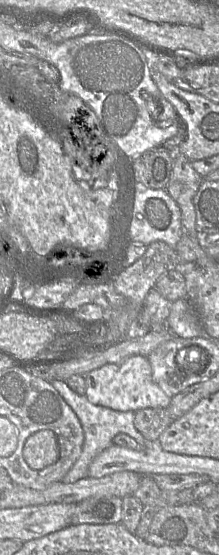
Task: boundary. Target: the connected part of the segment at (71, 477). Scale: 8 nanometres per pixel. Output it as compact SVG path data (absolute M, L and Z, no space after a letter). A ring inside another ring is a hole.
M52 380L51 384L75 412L84 431L84 443L81 455L68 473L63 477L63 483L74 483L80 479L88 477L90 463L100 452L112 444L113 438L118 434L129 435L142 446L150 445L134 425L134 411L121 412L107 407L94 405L89 402L85 395L79 395L72 391L65 381Z

